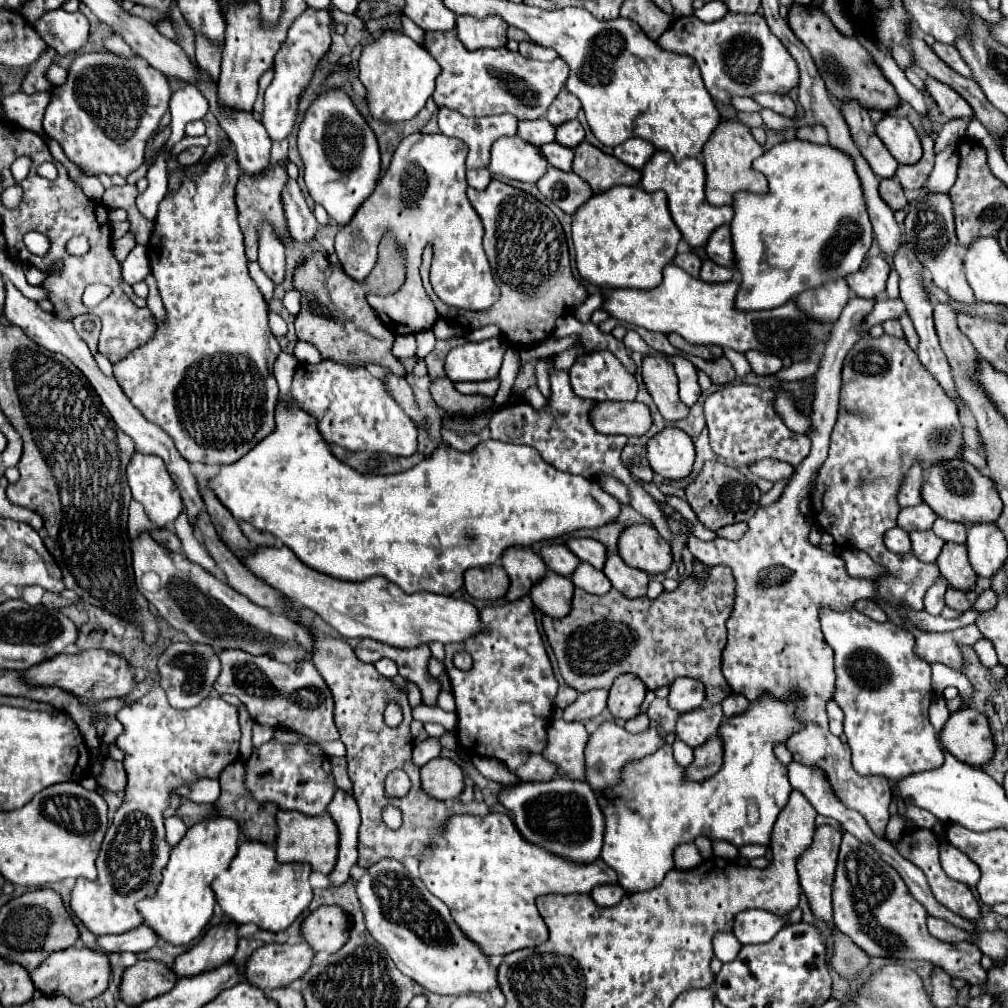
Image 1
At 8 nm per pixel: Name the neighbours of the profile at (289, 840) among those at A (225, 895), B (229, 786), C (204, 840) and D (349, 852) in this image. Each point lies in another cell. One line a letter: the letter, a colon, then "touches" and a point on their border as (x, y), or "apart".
A: touches (291, 862)
B: touches (276, 827)
C: apart
D: touches (338, 843)

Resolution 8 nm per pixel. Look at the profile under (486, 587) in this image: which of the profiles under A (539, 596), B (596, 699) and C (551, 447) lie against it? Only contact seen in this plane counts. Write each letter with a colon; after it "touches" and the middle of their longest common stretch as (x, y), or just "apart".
A: apart
B: apart
C: apart

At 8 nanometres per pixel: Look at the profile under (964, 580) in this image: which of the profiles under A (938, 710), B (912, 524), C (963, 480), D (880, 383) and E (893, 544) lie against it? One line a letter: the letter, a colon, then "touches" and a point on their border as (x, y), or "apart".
A: apart
B: apart
C: touches (955, 542)
D: touches (938, 568)
E: apart

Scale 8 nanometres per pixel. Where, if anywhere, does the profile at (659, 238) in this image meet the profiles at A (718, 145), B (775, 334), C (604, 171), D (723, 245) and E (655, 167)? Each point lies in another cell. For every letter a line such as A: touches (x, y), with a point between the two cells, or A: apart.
A: apart
B: touches (642, 289)
C: touches (617, 185)
D: apart
E: touches (667, 205)

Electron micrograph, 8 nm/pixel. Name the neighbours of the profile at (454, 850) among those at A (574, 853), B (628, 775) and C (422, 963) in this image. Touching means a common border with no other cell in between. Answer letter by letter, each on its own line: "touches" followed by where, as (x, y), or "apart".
A: touches (545, 847)
B: touches (610, 867)
C: touches (453, 917)

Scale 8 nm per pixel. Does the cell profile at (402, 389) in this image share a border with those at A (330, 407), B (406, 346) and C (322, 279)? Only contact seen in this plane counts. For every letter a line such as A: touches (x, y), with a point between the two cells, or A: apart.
A: touches (400, 404)
B: apart
C: touches (399, 376)

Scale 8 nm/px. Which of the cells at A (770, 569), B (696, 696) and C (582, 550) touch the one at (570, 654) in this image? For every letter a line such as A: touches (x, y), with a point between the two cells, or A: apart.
A: touches (725, 623)
B: touches (694, 678)
C: apart

